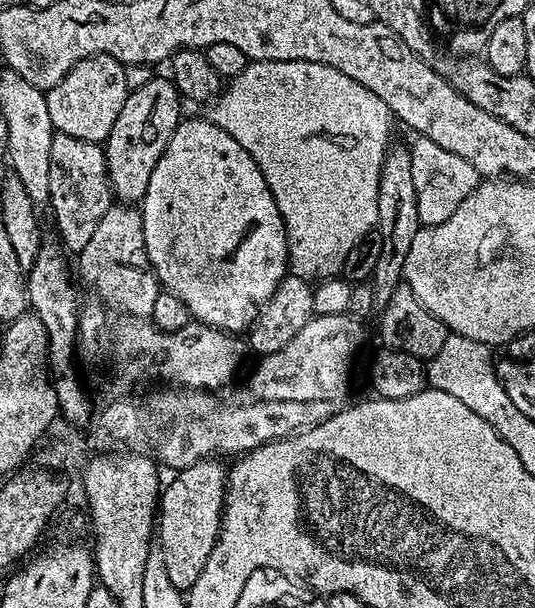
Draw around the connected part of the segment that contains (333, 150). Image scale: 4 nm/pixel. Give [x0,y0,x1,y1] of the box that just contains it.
[209,60,393,282]

